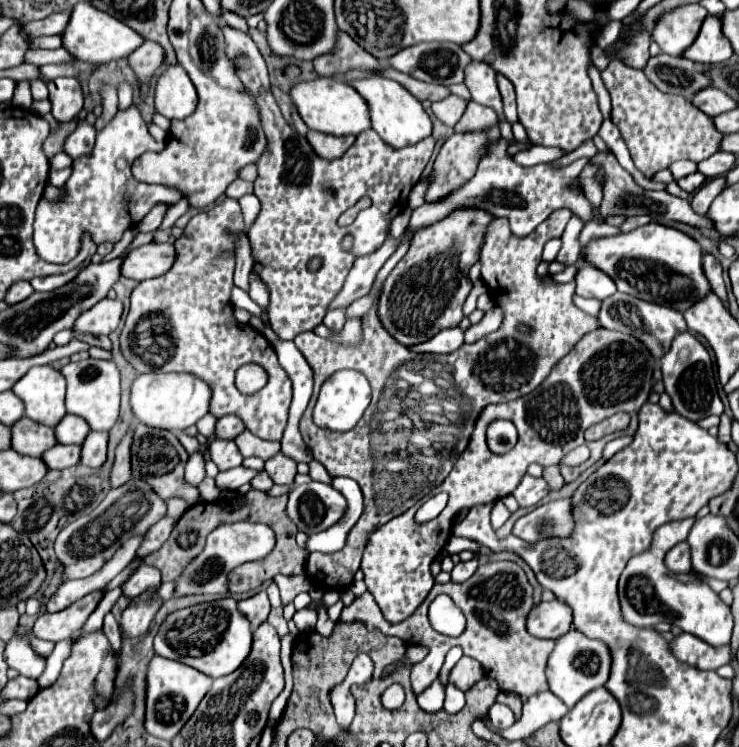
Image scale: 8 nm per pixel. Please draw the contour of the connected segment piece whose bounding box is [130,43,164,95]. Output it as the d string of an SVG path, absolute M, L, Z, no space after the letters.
M142 43L132 55L130 55L130 65L134 69L134 73L140 77L142 81L142 95L146 95L148 91L148 79L152 77L152 73L162 65L162 49L160 45L152 45L152 43Z

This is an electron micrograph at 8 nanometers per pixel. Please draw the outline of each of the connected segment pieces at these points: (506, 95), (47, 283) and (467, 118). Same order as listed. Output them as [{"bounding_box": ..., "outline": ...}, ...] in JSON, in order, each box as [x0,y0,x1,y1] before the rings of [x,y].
[{"bounding_box":[496,73,518,123],"outline":[[[496,73],[496,83],[498,83],[498,89],[500,89],[500,95],[502,95],[502,101],[504,101],[504,115],[510,123],[518,121],[518,115],[516,115],[516,93],[514,93],[514,85],[510,83],[510,79],[506,79],[504,75]]]},{"bounding_box":[30,261,88,291],"outline":[[[84,261],[80,267],[76,267],[76,269],[72,269],[72,271],[68,271],[68,273],[64,273],[64,275],[50,275],[50,277],[34,277],[30,283],[32,283],[32,287],[34,287],[34,291],[54,291],[54,289],[58,289],[58,287],[62,287],[62,285],[66,285],[66,283],[70,283],[82,269],[84,269],[84,265],[88,265],[88,261]]]},{"bounding_box":[454,101,498,131],"outline":[[[470,101],[462,119],[454,125],[454,129],[456,131],[480,131],[480,129],[494,125],[496,121],[498,121],[498,117],[496,117],[494,109],[480,105],[476,101]]]}]

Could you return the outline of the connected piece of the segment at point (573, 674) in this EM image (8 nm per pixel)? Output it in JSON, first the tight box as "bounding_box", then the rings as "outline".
{"bounding_box":[548,629,610,709],"outline":[[[570,629],[570,633],[556,639],[556,647],[552,649],[548,657],[548,685],[550,691],[566,703],[568,709],[572,709],[588,691],[602,687],[608,681],[610,673],[610,657],[608,647],[602,641],[582,637],[582,633],[576,633],[576,629]]]}

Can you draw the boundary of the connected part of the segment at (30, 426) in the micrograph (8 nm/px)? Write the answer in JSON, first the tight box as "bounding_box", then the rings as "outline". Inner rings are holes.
{"bounding_box":[10,417,58,457],"outline":[[[28,417],[18,419],[10,429],[12,429],[10,445],[20,455],[40,457],[46,449],[50,449],[52,445],[58,443],[54,433],[52,433],[52,427],[40,425]]]}

